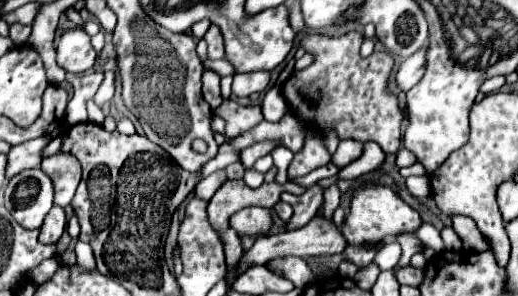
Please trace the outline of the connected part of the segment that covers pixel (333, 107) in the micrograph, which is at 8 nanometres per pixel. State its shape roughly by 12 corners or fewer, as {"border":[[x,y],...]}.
{"border":[[305,35],[315,59],[283,95],[315,125],[289,177],[331,161],[325,135],[397,153],[403,115],[387,93],[393,57],[363,35]]}

